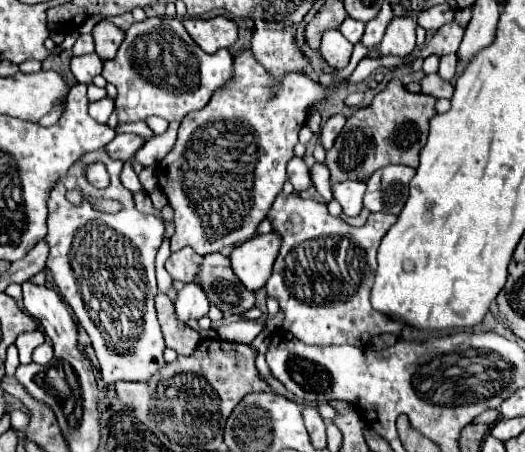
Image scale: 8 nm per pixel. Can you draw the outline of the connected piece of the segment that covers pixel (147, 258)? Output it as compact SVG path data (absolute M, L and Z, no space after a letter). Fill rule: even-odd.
M105 148L83 154L49 192L47 236L43 238L49 246L45 268L61 296L73 308L79 324L87 330L101 364L105 386L115 384L117 380L147 380L165 364L165 342L153 304L157 294L155 254L163 242L165 226L157 218L135 210L133 194L119 180L121 166L123 162L109 158ZM97 160L103 162L111 174L111 184L103 190L93 188L83 176L83 168ZM73 188L81 188L85 196L117 198L123 204L123 210L117 214L103 214L93 210L89 202L73 206L65 198L65 192Z

